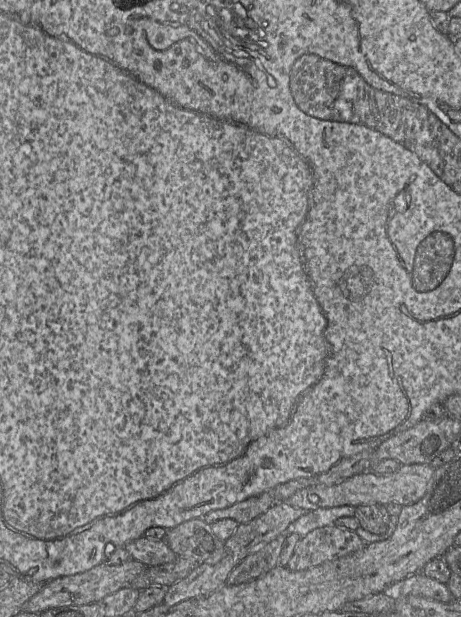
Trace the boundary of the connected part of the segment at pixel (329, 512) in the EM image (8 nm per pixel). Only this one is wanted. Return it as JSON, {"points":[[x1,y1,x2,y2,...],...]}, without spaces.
{"points":[[351,505,318,508,306,511,288,527,288,534,297,533,304,537,314,529,335,524,341,517,355,516,356,507]]}

